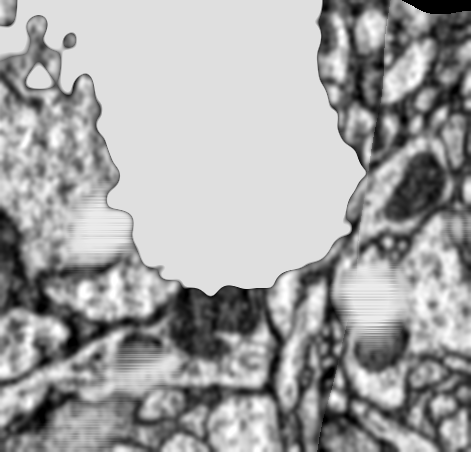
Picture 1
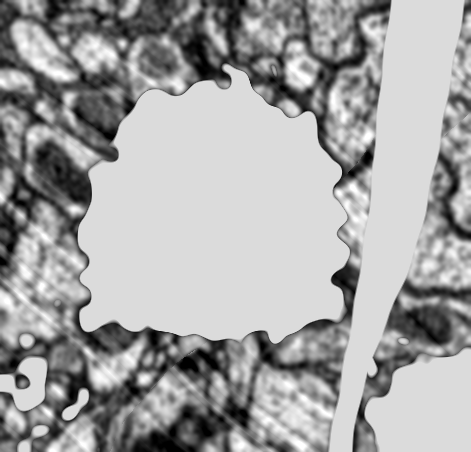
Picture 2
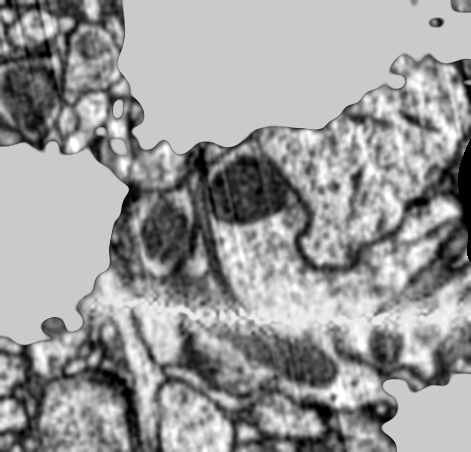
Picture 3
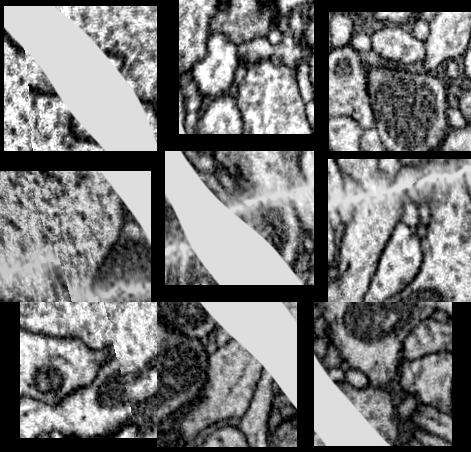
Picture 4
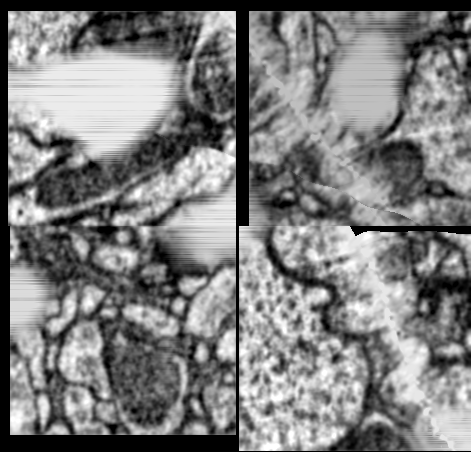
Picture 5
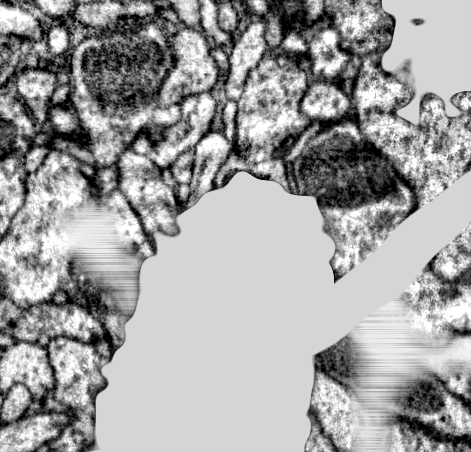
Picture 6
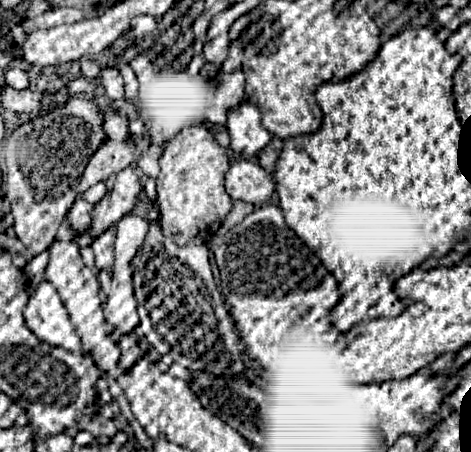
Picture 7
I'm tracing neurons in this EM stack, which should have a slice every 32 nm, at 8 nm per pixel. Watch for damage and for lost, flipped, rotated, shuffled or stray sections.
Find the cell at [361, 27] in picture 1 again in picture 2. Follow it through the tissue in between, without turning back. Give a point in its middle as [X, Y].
[95, 54]

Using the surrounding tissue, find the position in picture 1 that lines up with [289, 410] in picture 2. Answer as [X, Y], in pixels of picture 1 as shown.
[247, 434]

